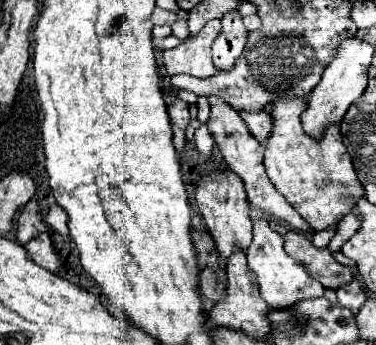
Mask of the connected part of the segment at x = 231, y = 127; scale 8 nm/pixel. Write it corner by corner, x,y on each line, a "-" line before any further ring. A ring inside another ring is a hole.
207,96
207,100
209,100
209,106
211,106
211,118
209,118
209,122
207,122
209,132
213,134
213,138
215,138
217,146
219,146
219,150
221,150
221,154
223,154
227,166
229,166
229,170
233,170
233,172
243,180
249,202
251,202
253,206
261,208
261,210
265,212
265,216
285,220
285,222
287,222
291,228
295,228
295,230
311,230
309,224
289,206
289,202
275,190
275,186
273,186
271,180
267,178
265,168
263,168
263,150
265,150
265,148
261,146
261,142
257,142
257,140
249,134
245,122
243,122
241,116
237,114
237,110
235,110
233,106
229,106
221,96

